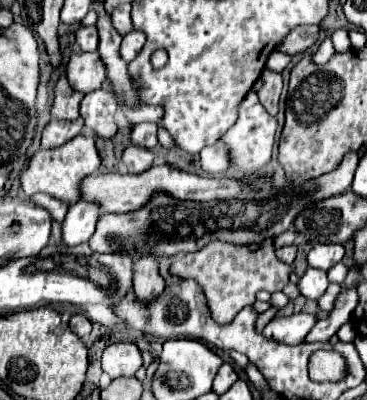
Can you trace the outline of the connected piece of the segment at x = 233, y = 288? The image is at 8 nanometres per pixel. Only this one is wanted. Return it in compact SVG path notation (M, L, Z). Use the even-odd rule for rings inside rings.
M270 236L270 240L266 240L266 244L242 244L242 246L234 246L234 244L222 244L222 242L214 242L214 244L206 244L206 248L194 252L194 254L186 254L184 258L176 260L170 266L170 274L176 278L192 278L196 280L208 300L212 318L218 320L220 324L230 322L244 306L250 306L256 302L256 294L260 290L266 292L278 292L288 284L288 278L292 274L292 266L286 266L284 262L280 262L274 256L274 240Z

